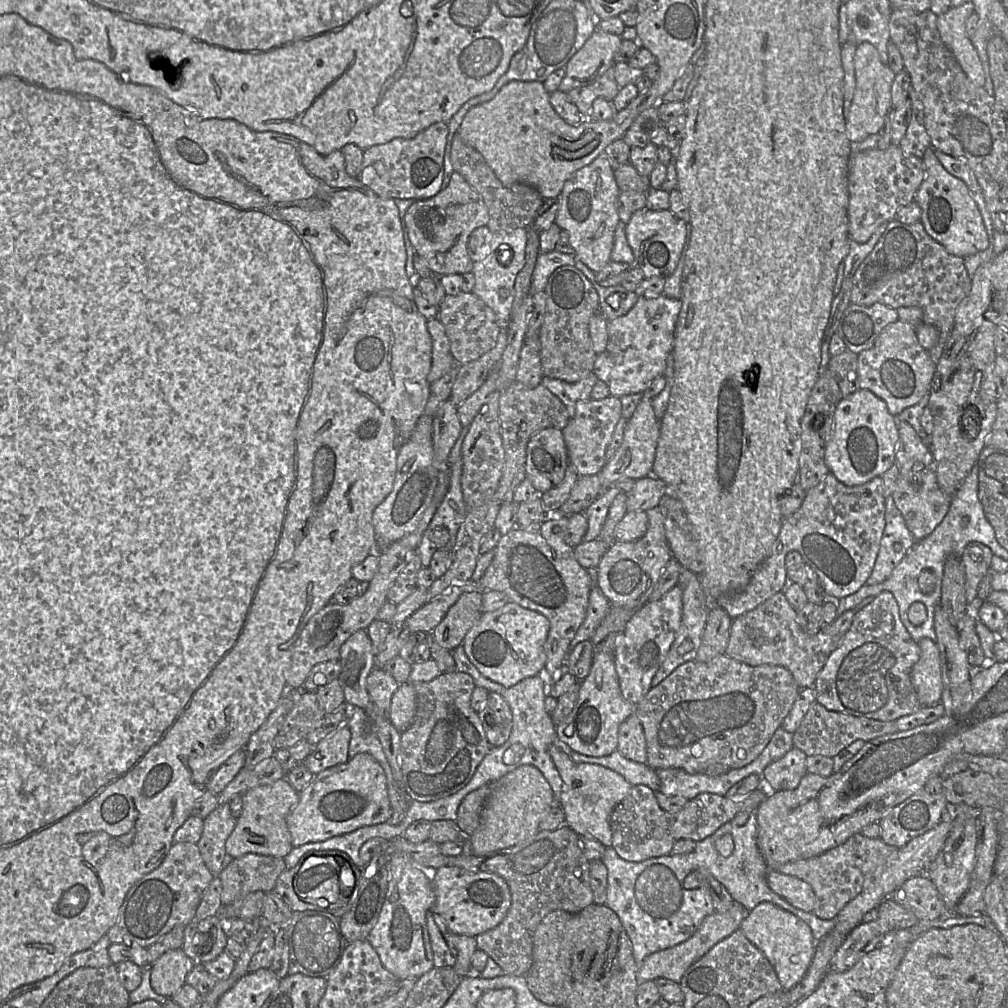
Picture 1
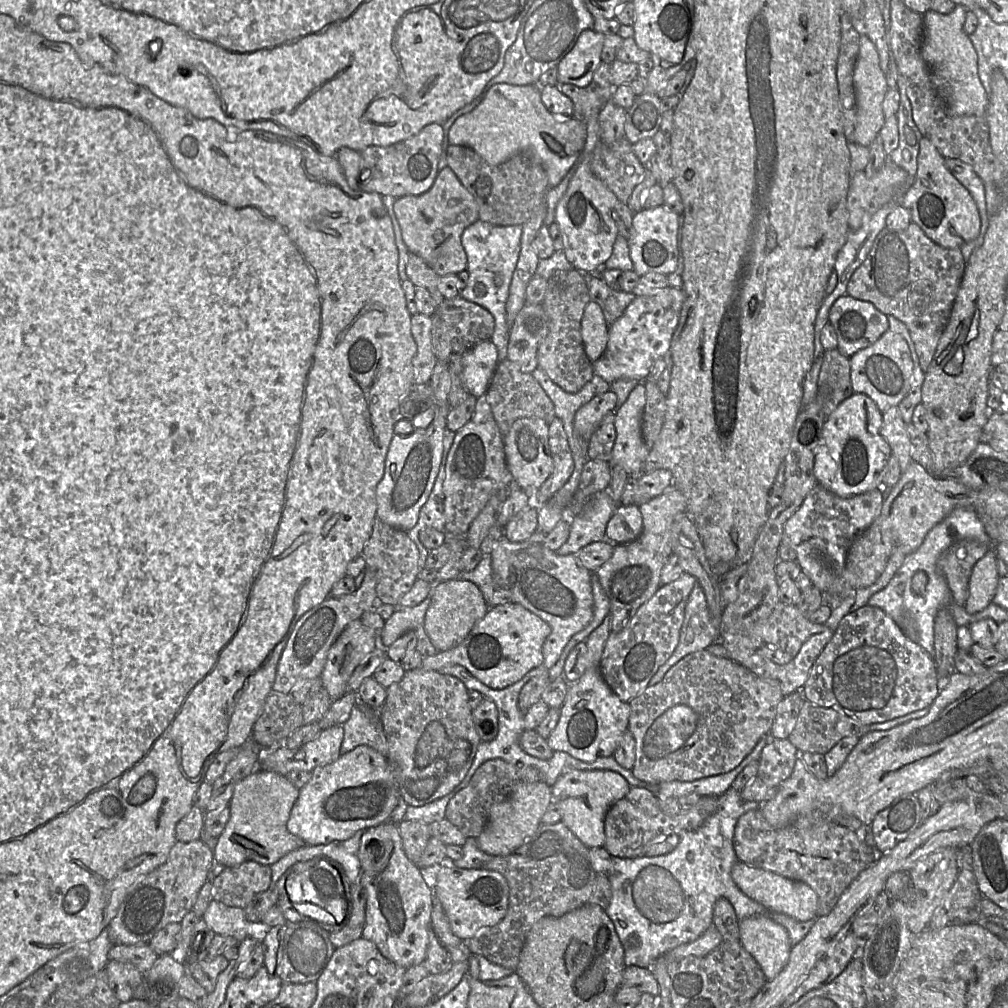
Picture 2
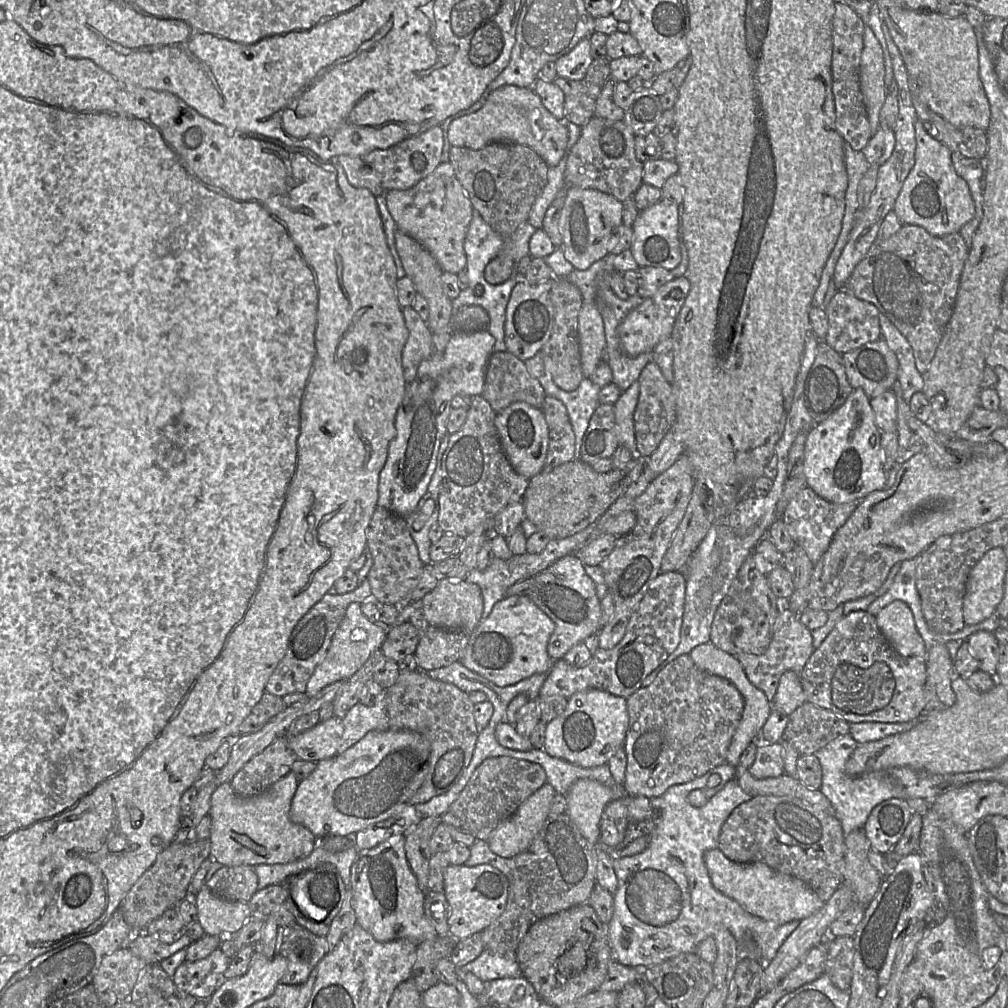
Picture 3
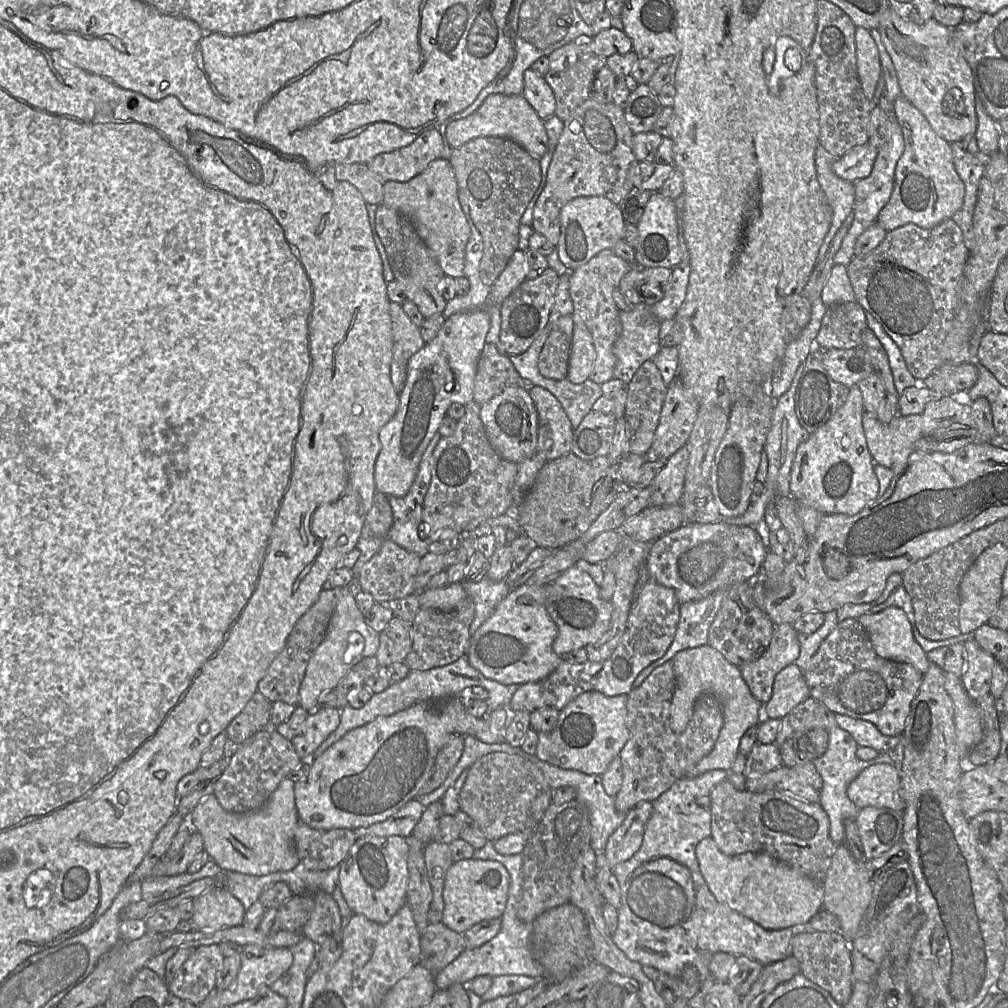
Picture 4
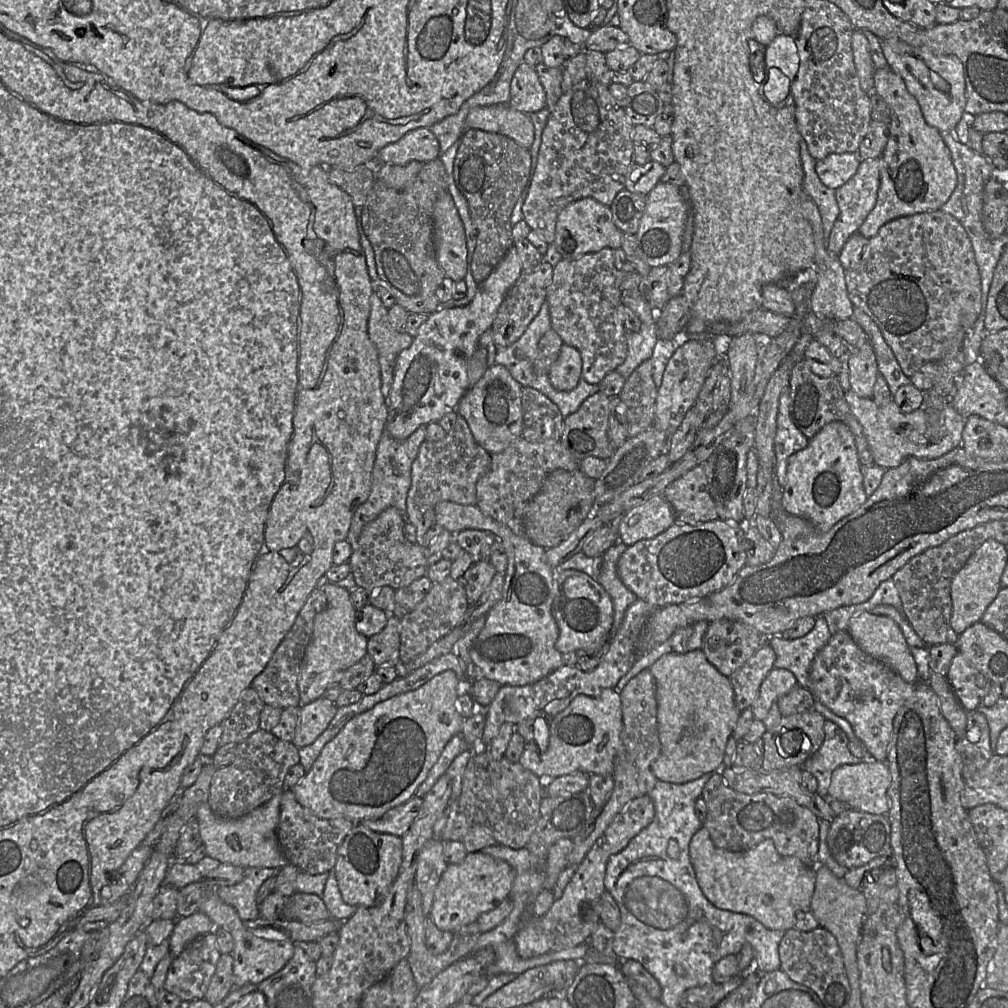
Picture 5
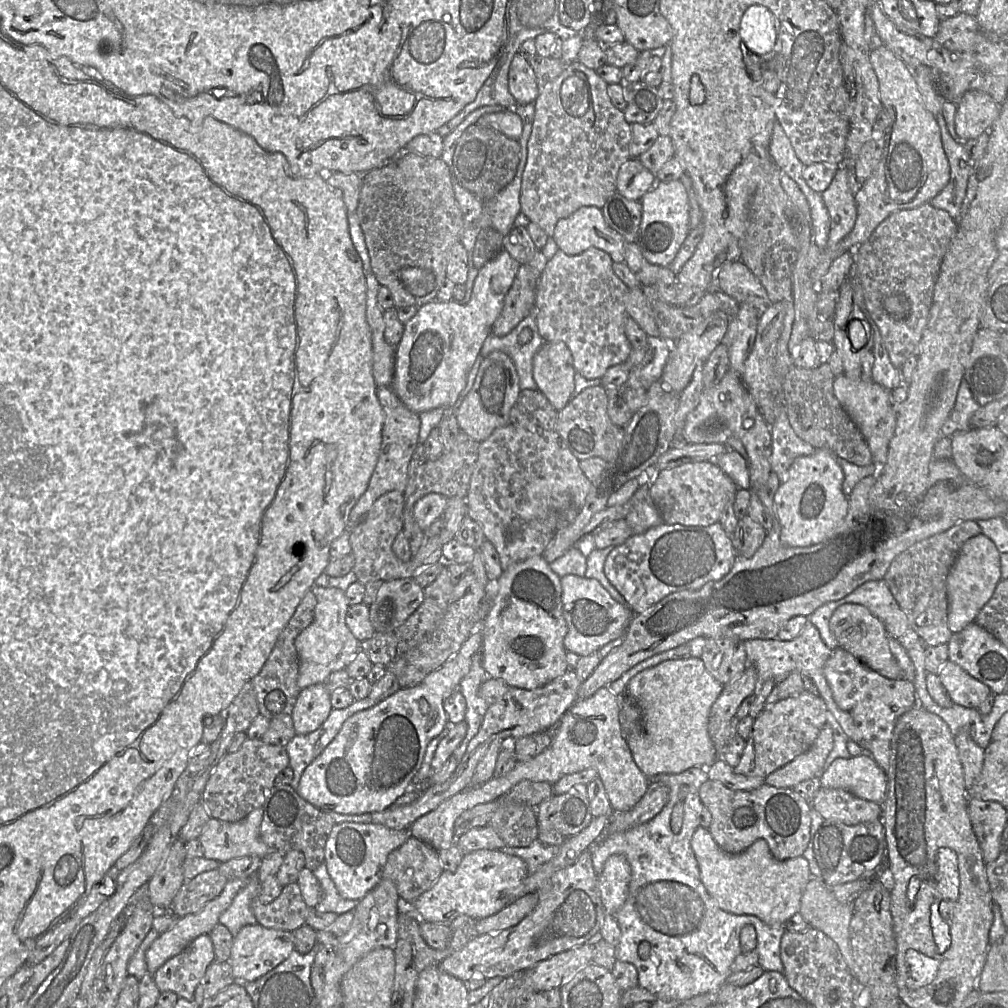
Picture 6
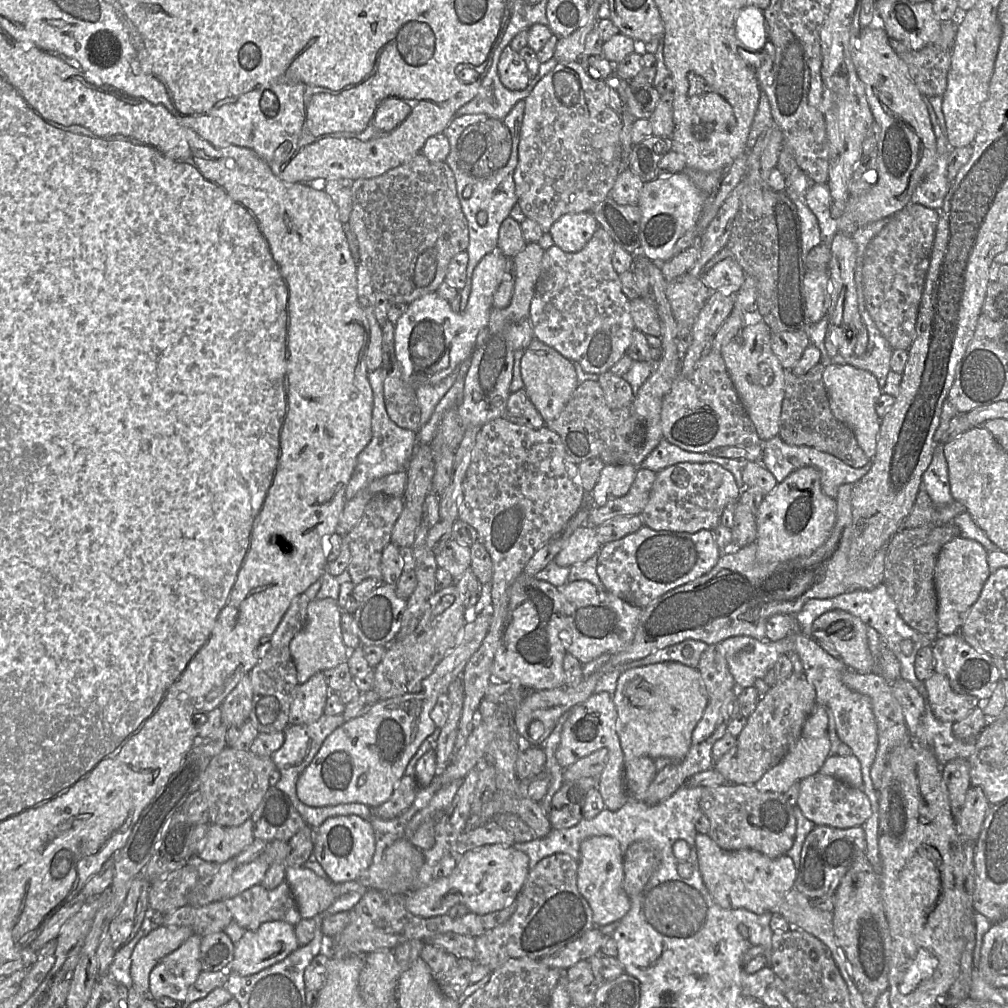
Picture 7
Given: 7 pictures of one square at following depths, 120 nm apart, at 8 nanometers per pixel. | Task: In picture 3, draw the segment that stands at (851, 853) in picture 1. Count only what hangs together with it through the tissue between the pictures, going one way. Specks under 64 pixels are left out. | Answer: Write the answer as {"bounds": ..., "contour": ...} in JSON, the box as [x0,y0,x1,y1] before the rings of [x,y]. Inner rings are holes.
{"bounds":[719,795,845,902],"contour":[[[757,795],[738,805],[722,825],[719,849],[738,863],[762,862],[808,884],[827,902],[844,882],[845,835],[840,821],[825,810],[790,796]]]}

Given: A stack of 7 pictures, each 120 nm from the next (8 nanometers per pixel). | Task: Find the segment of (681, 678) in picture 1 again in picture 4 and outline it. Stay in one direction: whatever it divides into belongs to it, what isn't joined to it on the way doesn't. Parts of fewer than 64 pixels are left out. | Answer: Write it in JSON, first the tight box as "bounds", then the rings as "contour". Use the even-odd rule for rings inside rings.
{"bounds":[615,661,723,812],"contour":[[[672,661],[656,667],[638,687],[634,687],[627,695],[626,726],[629,732],[628,740],[622,748],[619,757],[622,763],[622,785],[615,795],[615,808],[620,812],[644,801],[653,802],[668,790],[674,782],[686,777],[687,772],[703,757],[711,752],[723,726],[723,713],[720,702],[712,695],[700,696],[694,703],[692,716],[681,733],[675,733],[670,727],[671,700],[676,686],[676,678]]]}

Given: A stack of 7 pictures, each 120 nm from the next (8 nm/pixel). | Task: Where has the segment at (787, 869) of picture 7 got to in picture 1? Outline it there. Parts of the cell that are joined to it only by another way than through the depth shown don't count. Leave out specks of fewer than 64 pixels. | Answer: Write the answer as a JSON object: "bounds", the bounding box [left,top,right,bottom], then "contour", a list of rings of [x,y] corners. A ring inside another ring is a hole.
{"bounds":[766,870,815,912],"contour":[[[768,870],[766,880],[769,888],[792,906],[805,912],[813,912],[815,893],[810,884],[795,876]]]}

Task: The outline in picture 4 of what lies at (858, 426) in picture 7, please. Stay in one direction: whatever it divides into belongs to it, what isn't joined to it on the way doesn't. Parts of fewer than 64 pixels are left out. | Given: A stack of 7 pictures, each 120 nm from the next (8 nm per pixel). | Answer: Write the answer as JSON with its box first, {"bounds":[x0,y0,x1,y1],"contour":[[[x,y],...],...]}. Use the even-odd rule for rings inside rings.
{"bounds":[862,396,977,474],"contour":[[[951,396],[931,399],[920,414],[902,415],[901,413],[897,413],[888,423],[883,423],[877,416],[864,411],[862,414],[862,426],[874,463],[892,468],[894,474],[899,473],[905,467],[910,454],[913,452],[951,453],[967,444],[976,442],[977,437],[977,428],[972,416],[972,405],[960,403]]]}

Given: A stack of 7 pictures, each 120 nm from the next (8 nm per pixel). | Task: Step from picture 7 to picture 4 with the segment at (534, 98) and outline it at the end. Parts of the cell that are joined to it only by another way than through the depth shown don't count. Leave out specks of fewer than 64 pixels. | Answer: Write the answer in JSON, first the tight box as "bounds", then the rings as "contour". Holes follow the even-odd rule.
{"bounds":[532,97,639,247],"contour":[[[590,97],[563,121],[564,128],[548,167],[545,187],[535,203],[532,222],[533,230],[545,236],[554,247],[560,240],[560,212],[565,204],[580,196],[603,196],[618,204],[634,188],[633,176],[639,163],[632,148],[634,133],[626,121],[624,109],[614,102],[599,103]]]}

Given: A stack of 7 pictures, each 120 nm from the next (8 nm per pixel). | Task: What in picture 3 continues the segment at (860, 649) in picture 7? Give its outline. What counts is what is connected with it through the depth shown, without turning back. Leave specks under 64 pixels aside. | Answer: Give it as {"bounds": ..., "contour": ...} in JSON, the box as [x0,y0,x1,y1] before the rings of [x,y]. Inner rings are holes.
{"bounds":[875,600,928,660],"contour":[[[895,600],[875,617],[882,634],[897,653],[903,657],[926,660],[928,653],[925,642],[916,628],[913,613],[905,602]]]}

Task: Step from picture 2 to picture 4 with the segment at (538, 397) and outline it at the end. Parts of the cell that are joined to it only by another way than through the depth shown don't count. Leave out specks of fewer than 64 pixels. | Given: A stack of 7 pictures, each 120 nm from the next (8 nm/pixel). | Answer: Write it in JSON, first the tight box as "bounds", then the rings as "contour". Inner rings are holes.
{"bounds":[473,343,528,404],"contour":[[[485,343],[477,363],[473,401],[485,404],[510,386],[528,387],[511,362],[493,343]]]}

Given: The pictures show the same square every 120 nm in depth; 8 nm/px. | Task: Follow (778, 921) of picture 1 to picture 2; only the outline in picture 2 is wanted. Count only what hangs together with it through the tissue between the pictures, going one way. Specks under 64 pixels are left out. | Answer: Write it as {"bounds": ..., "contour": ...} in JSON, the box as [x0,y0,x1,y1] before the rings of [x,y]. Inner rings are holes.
{"bounds":[739,915,793,981],"contour":[[[753,915],[740,920],[739,935],[742,946],[759,964],[768,981],[788,963],[793,945],[782,925],[765,916]]]}

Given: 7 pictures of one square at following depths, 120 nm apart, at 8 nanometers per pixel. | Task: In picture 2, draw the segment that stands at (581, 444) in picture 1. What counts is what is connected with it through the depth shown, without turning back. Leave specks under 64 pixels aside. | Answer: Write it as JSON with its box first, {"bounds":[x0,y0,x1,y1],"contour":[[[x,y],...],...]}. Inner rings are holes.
{"bounds":[574,390,617,446],"contour":[[[612,390],[603,394],[597,394],[589,402],[582,405],[576,411],[574,417],[574,429],[578,438],[588,446],[592,434],[603,417],[608,412],[615,412],[616,408],[617,396]]]}

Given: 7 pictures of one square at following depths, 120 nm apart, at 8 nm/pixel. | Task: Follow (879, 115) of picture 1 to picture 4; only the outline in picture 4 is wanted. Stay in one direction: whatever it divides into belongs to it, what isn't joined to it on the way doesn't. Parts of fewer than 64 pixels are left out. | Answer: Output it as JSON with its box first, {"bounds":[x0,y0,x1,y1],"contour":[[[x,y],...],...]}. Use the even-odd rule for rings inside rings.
{"bounds":[855,27,881,101],"contour":[[[856,27],[855,45],[858,79],[865,97],[872,101],[881,75],[879,51],[870,30],[864,27]]]}

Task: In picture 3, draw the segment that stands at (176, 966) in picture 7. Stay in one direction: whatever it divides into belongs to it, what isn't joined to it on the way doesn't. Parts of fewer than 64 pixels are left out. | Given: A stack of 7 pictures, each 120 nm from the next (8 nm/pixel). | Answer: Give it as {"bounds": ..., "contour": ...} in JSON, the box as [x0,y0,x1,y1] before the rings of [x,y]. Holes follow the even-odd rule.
{"bounds":[172,948,230,1000],"contour":[[[217,948],[202,960],[184,961],[172,977],[176,993],[186,993],[200,1000],[208,1000],[224,983],[223,975],[230,960]]]}

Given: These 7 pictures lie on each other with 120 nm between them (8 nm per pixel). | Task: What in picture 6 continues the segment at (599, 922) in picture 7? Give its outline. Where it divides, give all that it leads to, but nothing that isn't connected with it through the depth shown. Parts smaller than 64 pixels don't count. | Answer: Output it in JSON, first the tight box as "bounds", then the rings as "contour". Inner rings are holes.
{"bounds":[597,854,631,917],"contour":[[[613,854],[607,858],[602,872],[597,876],[602,905],[607,914],[613,915],[615,917],[615,914],[625,903],[630,879],[631,867],[623,855]]]}

